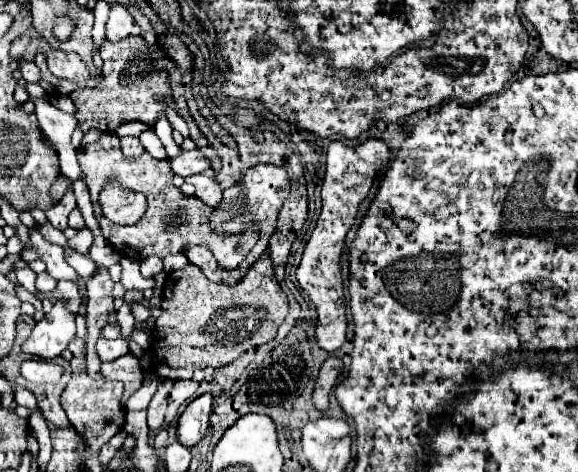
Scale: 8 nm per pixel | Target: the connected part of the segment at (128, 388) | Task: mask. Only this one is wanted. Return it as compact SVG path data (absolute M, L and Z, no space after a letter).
M124 354L116 360L102 362L102 374L108 380L120 380L124 382L124 394L122 394L122 404L142 386L144 382L144 372L140 368L140 362L134 354Z

